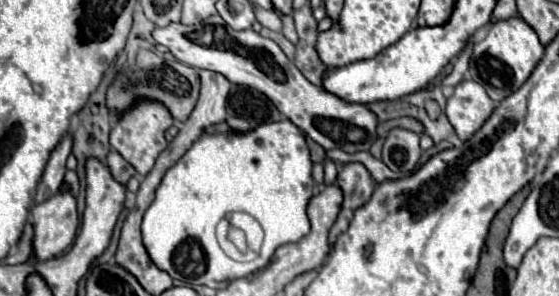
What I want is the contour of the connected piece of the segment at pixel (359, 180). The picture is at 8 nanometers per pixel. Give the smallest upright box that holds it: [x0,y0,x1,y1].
[331,163,373,245]

